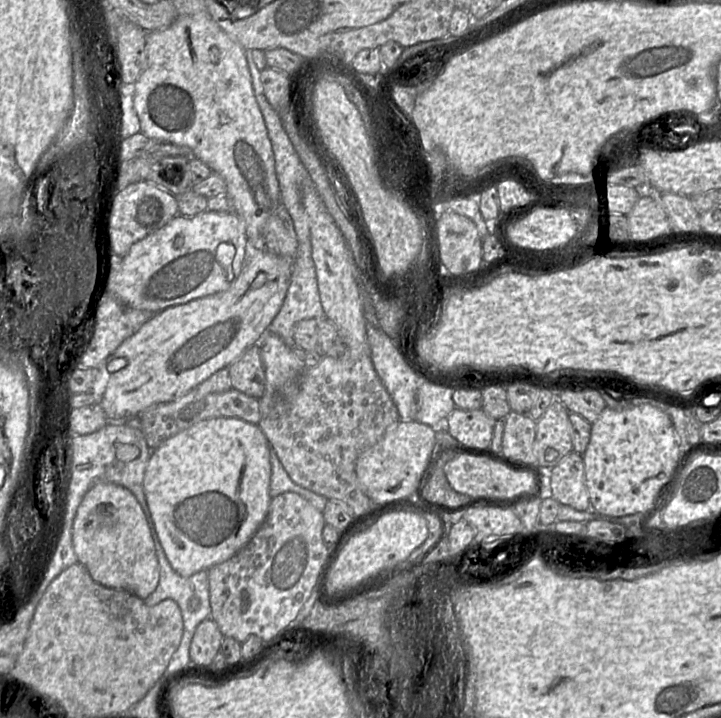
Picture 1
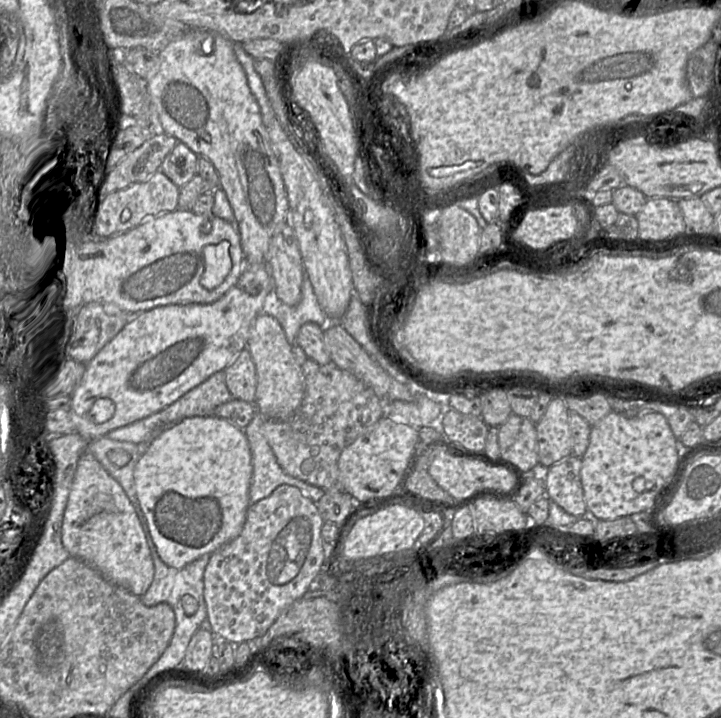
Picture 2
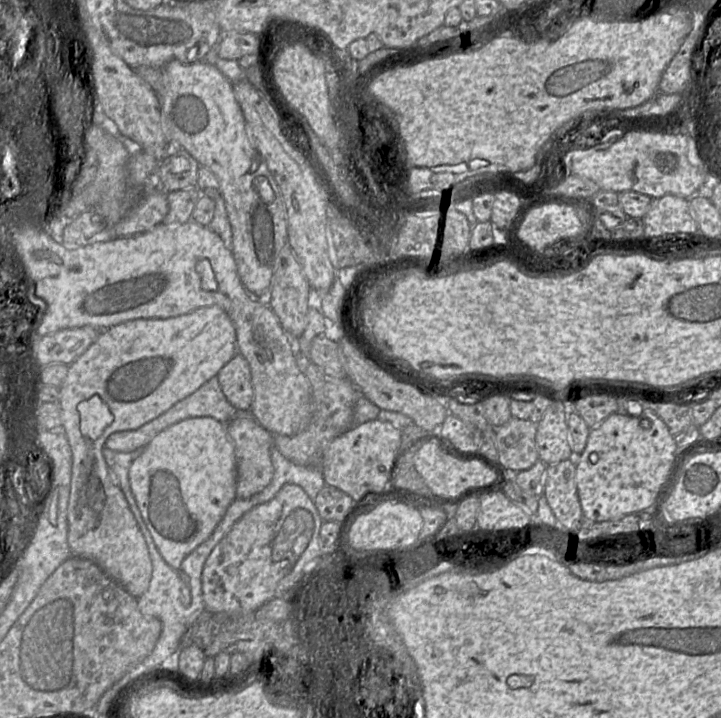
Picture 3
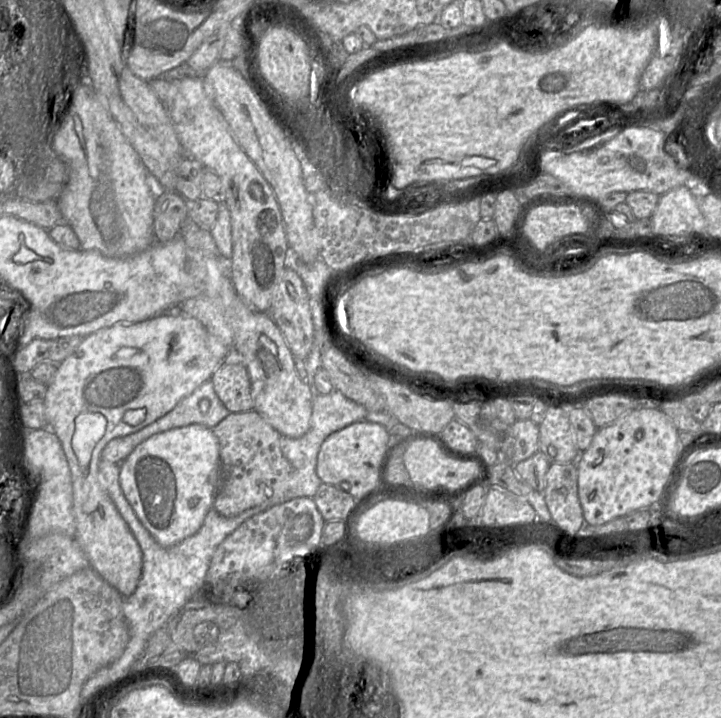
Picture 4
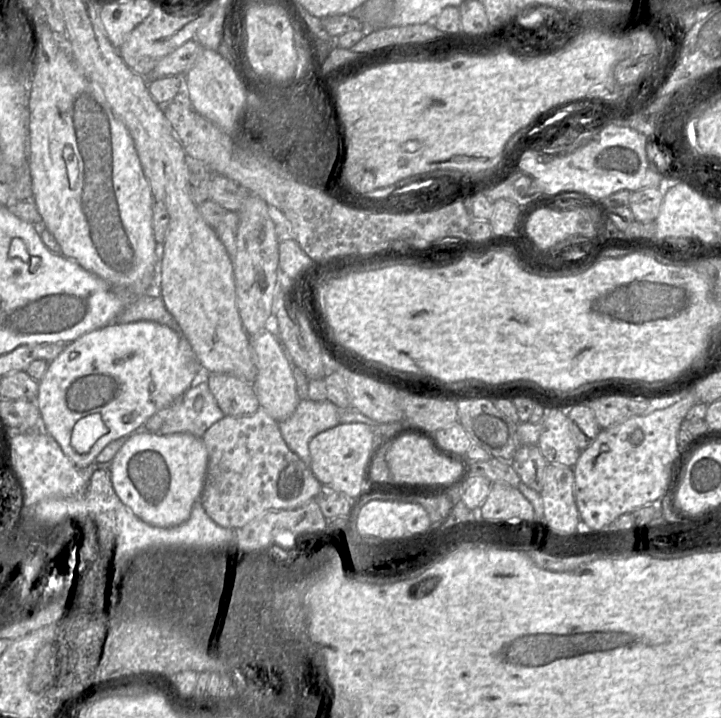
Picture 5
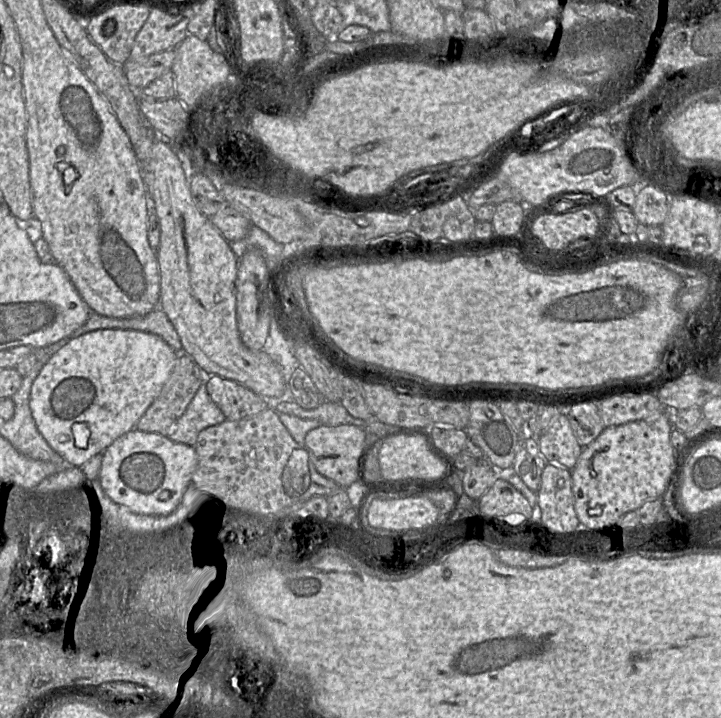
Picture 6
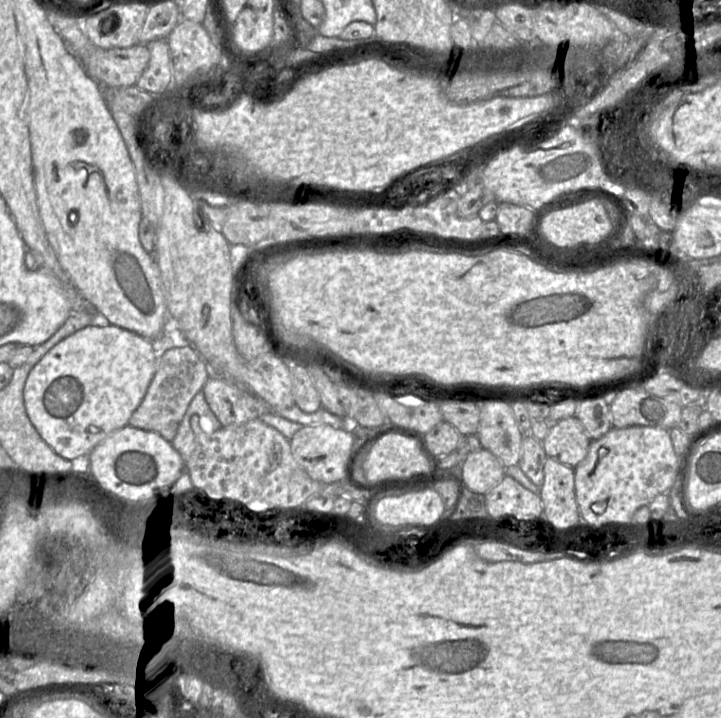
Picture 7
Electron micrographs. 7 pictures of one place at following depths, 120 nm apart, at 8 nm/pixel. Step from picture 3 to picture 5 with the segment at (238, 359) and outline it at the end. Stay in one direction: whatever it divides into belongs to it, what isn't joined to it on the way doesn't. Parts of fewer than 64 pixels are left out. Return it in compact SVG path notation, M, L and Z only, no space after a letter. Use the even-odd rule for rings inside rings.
M209 373L208 387L225 416L251 415L260 409L254 386L227 373Z

